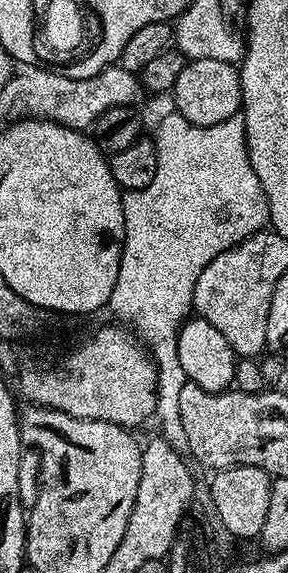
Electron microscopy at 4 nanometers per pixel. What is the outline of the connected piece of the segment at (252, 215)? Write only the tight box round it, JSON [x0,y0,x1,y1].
[108,112,269,431]

